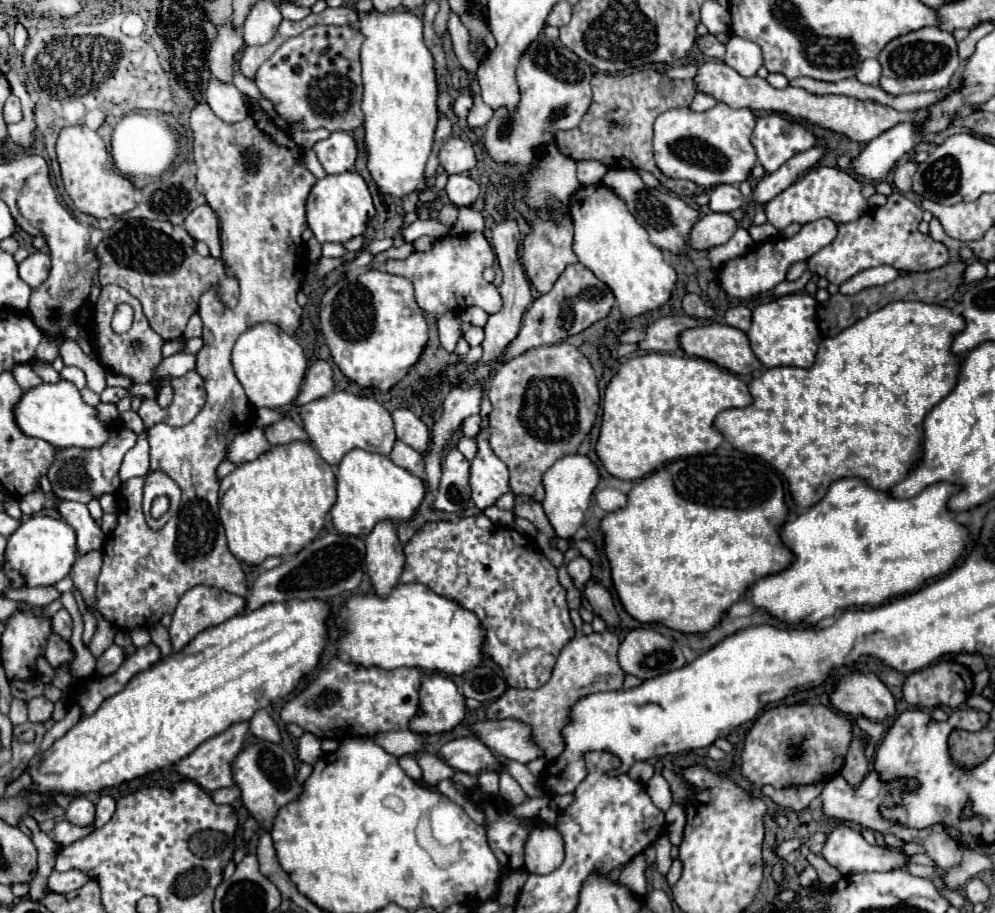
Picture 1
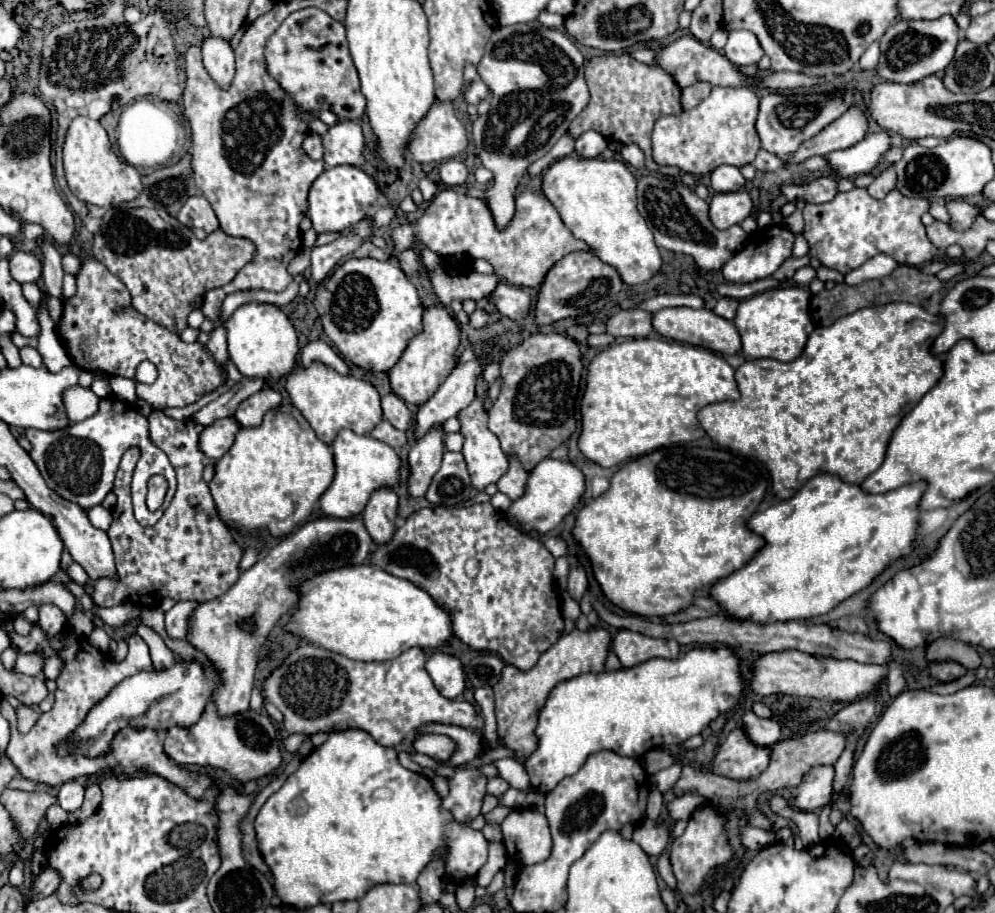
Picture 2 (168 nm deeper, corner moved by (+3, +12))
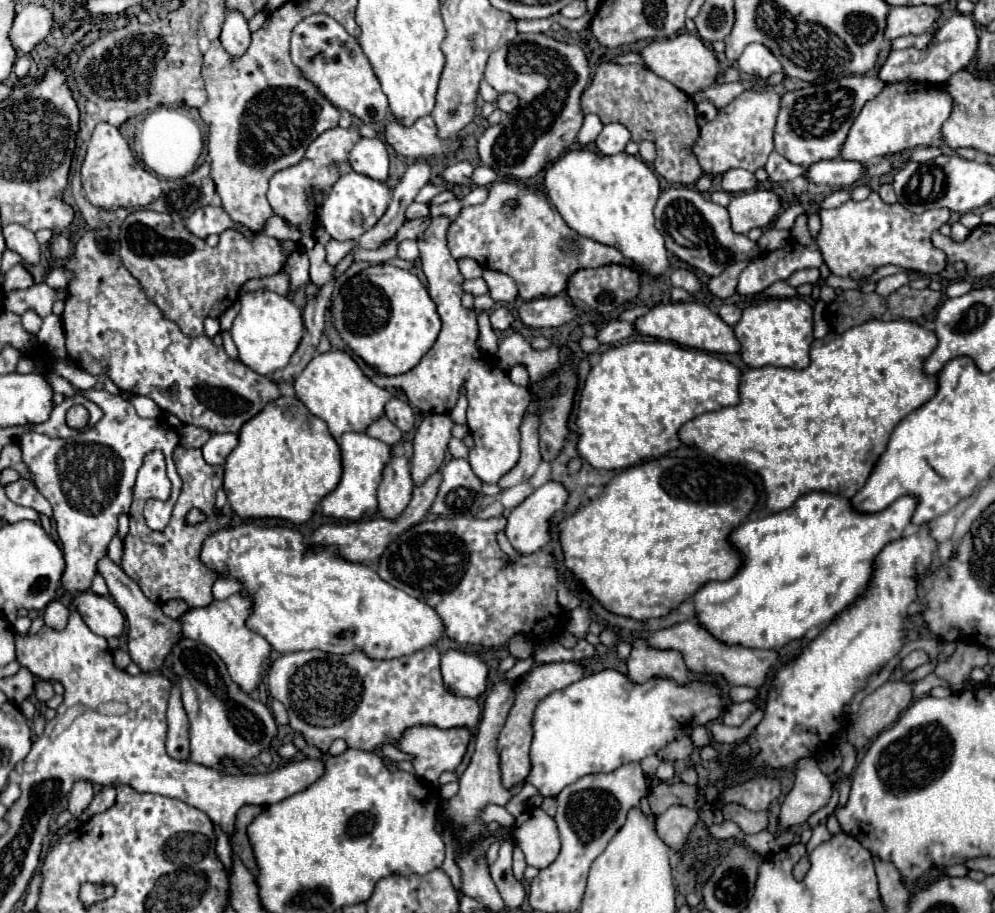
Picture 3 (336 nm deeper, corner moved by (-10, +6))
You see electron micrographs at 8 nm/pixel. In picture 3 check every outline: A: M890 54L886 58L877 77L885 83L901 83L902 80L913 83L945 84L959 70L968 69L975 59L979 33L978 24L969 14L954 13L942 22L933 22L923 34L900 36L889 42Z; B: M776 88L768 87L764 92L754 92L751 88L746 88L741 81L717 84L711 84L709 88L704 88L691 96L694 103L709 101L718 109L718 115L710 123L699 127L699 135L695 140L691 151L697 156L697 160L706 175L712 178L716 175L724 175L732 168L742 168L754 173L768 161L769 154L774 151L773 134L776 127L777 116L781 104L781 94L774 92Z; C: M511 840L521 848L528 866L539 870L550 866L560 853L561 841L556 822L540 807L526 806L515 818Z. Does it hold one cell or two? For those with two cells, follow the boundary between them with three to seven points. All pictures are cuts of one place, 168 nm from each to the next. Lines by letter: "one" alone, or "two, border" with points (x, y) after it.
A: two, border (940, 22), (933, 37), (924, 48), (911, 46), (892, 49)
B: two, border (745, 87), (731, 101), (718, 110)
C: one

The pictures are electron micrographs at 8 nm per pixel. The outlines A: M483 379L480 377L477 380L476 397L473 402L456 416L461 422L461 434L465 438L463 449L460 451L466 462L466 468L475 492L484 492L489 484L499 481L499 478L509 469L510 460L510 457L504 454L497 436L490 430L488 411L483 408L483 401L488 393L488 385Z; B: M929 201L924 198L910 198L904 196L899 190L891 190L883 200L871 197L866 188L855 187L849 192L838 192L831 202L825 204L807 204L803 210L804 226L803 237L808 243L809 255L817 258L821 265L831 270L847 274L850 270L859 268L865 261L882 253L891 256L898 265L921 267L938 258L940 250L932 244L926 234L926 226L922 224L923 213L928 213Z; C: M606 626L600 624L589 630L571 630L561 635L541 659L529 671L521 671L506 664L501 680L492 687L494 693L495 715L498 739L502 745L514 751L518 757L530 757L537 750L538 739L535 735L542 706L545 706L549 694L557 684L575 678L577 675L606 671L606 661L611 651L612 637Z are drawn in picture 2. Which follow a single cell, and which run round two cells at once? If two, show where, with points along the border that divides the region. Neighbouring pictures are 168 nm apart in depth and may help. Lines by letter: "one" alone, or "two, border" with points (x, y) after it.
A: one
B: one
C: one

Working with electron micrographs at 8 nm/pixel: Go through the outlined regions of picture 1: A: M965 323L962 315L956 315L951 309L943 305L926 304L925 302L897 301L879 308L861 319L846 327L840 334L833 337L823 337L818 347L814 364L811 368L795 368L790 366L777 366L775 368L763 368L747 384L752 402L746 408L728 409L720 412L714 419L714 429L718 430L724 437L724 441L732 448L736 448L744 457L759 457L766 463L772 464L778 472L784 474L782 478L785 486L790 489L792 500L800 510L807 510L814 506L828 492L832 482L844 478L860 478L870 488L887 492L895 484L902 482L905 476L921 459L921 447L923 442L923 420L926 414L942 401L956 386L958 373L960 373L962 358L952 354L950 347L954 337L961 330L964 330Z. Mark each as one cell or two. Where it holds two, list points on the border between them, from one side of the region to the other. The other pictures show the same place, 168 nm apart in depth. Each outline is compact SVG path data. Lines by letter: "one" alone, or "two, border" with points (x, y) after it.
A: one

